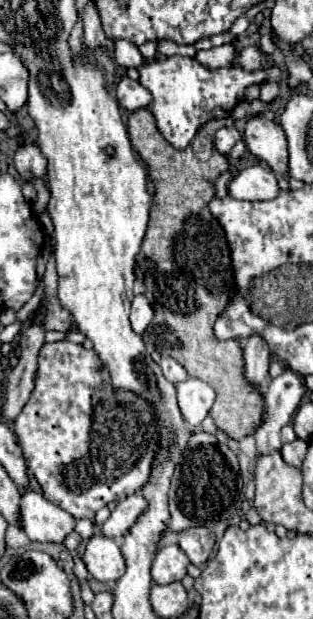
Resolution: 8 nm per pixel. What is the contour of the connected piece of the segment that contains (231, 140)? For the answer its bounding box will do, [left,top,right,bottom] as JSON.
[215,127,241,155]

